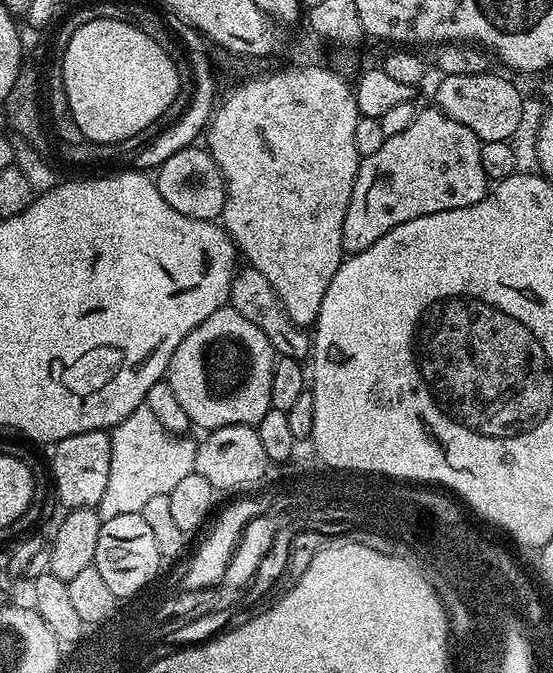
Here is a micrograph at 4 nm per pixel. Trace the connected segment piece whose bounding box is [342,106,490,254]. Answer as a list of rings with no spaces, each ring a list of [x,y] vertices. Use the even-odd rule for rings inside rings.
[[[431,107],[417,111],[406,130],[385,136],[382,147],[375,154],[361,159],[346,218],[342,222],[342,246],[345,253],[355,254],[374,246],[374,242],[378,242],[382,234],[394,230],[394,226],[402,226],[402,222],[410,222],[426,214],[438,214],[442,210],[474,206],[474,202],[482,202],[482,198],[490,190],[488,175],[482,170],[482,140],[477,129],[450,118],[439,107]]]

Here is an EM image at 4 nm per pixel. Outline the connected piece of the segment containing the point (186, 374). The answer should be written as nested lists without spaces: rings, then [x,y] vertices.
[[[225,306],[214,310],[214,314],[206,318],[206,322],[194,326],[194,330],[190,330],[186,338],[182,338],[168,364],[166,382],[170,390],[174,390],[174,398],[178,398],[182,410],[186,410],[189,421],[195,427],[197,424],[203,430],[211,430],[231,424],[255,426],[272,407],[272,383],[277,359],[277,351],[260,326],[248,321],[234,307]]]

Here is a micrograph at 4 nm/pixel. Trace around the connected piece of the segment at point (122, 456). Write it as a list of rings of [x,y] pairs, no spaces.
[[[147,406],[136,408],[134,414],[130,414],[111,429],[110,435],[112,438],[110,442],[110,482],[106,482],[106,494],[102,494],[98,505],[101,521],[118,518],[118,514],[143,513],[146,502],[150,502],[150,498],[170,495],[174,486],[178,486],[178,482],[189,476],[196,467],[197,441],[195,439],[184,440],[188,438],[177,439],[173,433],[164,429],[162,422],[154,418],[154,410],[150,410]]]

